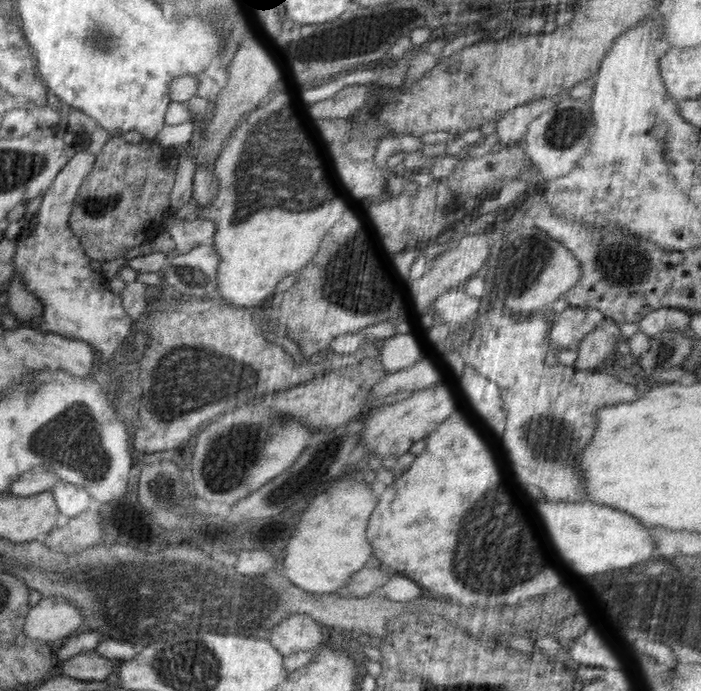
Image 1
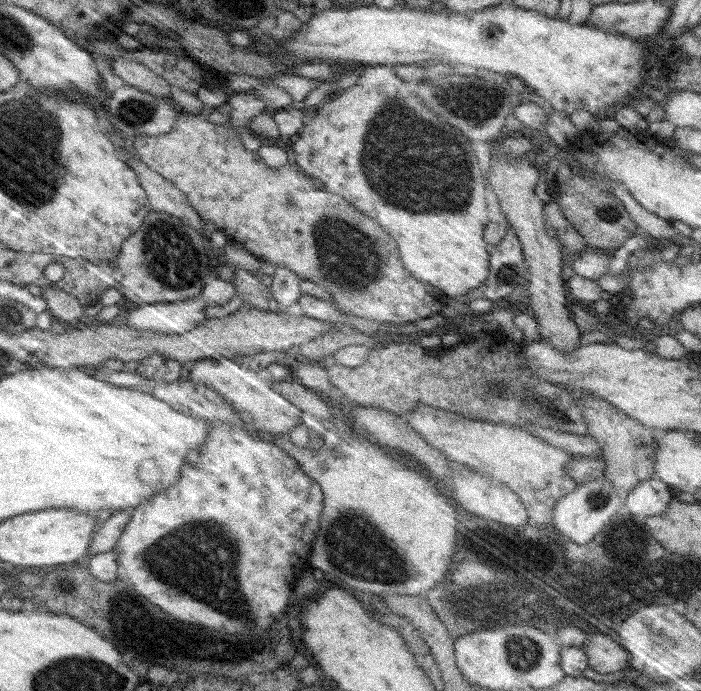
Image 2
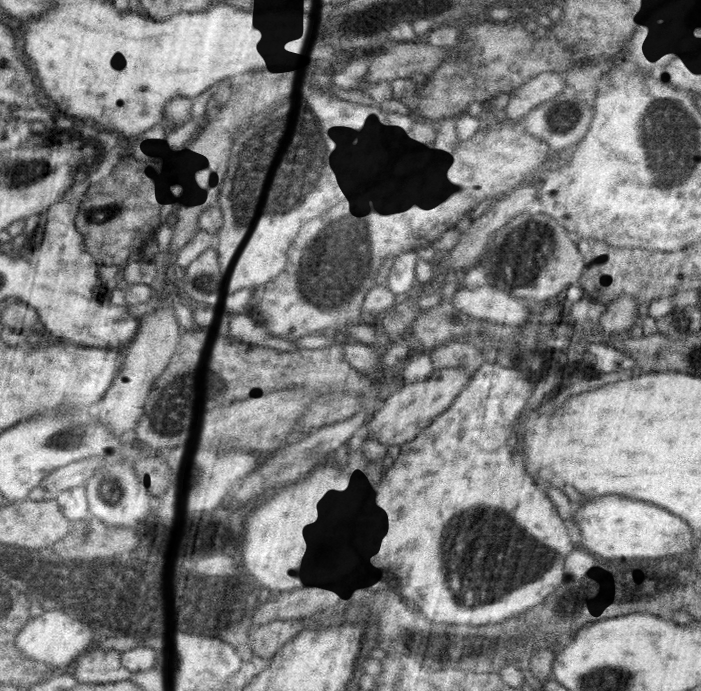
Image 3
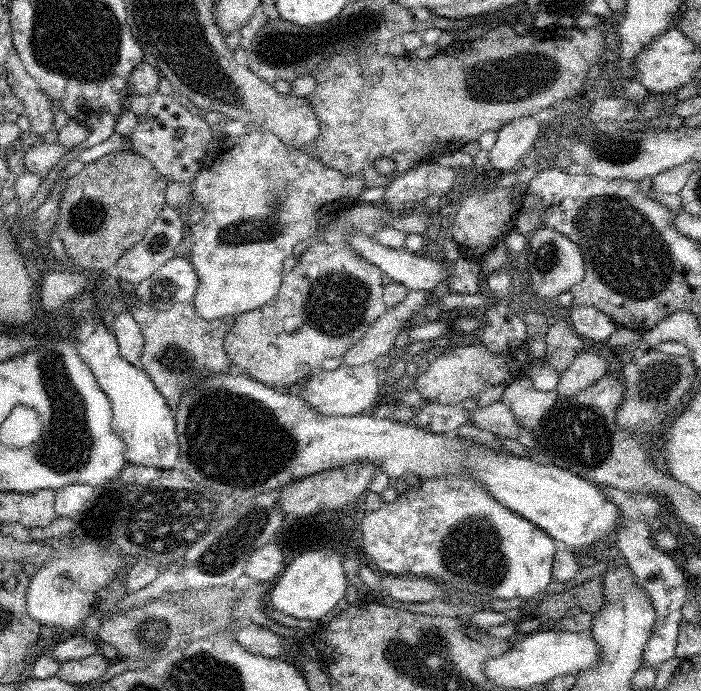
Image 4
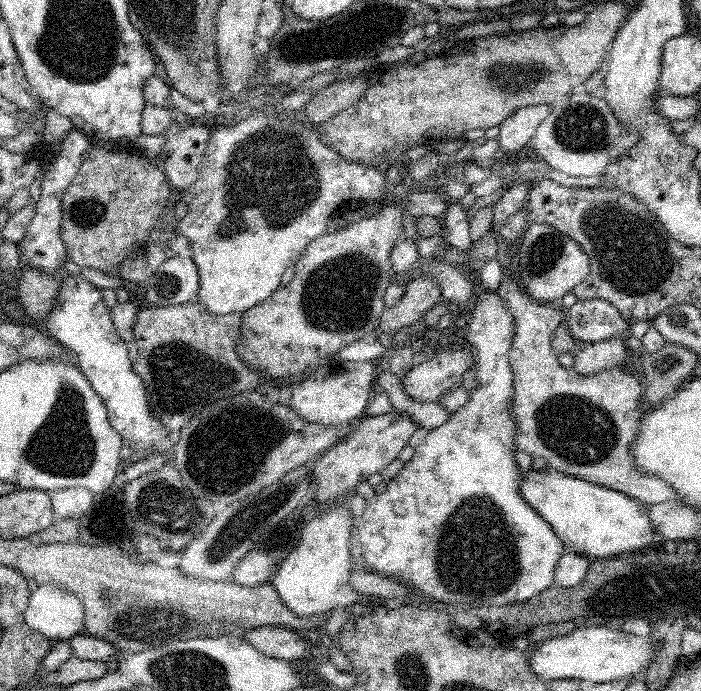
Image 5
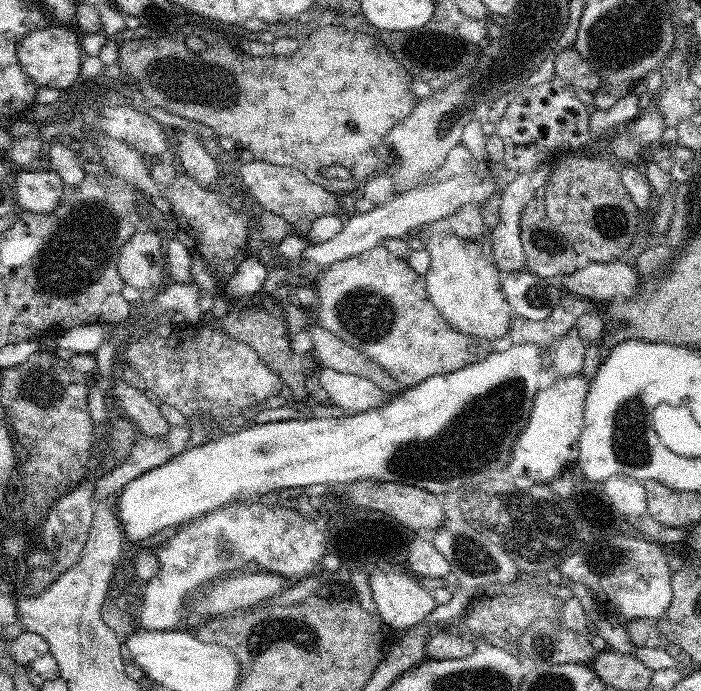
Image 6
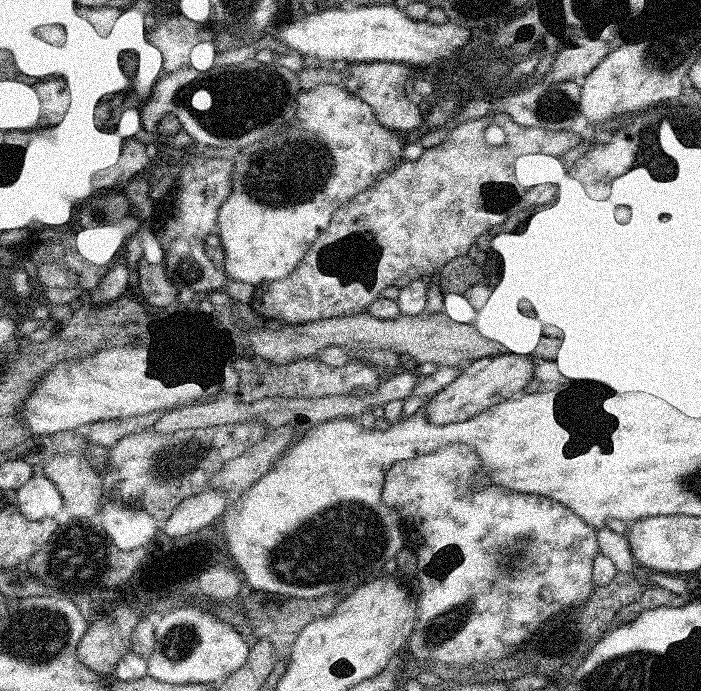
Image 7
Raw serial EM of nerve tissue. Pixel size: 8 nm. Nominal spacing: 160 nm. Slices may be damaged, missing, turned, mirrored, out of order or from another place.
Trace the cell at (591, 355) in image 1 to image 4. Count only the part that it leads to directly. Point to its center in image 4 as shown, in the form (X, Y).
(585, 368)

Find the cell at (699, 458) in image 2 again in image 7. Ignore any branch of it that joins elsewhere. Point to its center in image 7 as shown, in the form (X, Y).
(14, 474)

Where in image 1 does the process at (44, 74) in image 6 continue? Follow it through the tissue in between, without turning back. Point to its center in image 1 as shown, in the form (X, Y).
(687, 73)

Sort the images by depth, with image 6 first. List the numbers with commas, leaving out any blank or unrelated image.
6, 4, 5, 1, 3, 2, 7

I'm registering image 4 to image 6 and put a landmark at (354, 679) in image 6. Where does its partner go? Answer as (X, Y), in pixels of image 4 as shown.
(346, 679)

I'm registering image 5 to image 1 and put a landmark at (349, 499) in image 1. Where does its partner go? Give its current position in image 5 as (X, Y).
(334, 508)

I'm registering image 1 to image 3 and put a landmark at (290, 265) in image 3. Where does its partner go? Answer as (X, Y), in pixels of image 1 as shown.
(320, 256)

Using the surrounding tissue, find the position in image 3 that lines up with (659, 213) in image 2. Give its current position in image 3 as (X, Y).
(52, 215)

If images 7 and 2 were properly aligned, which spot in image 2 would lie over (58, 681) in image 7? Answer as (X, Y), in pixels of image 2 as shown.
(642, 681)

